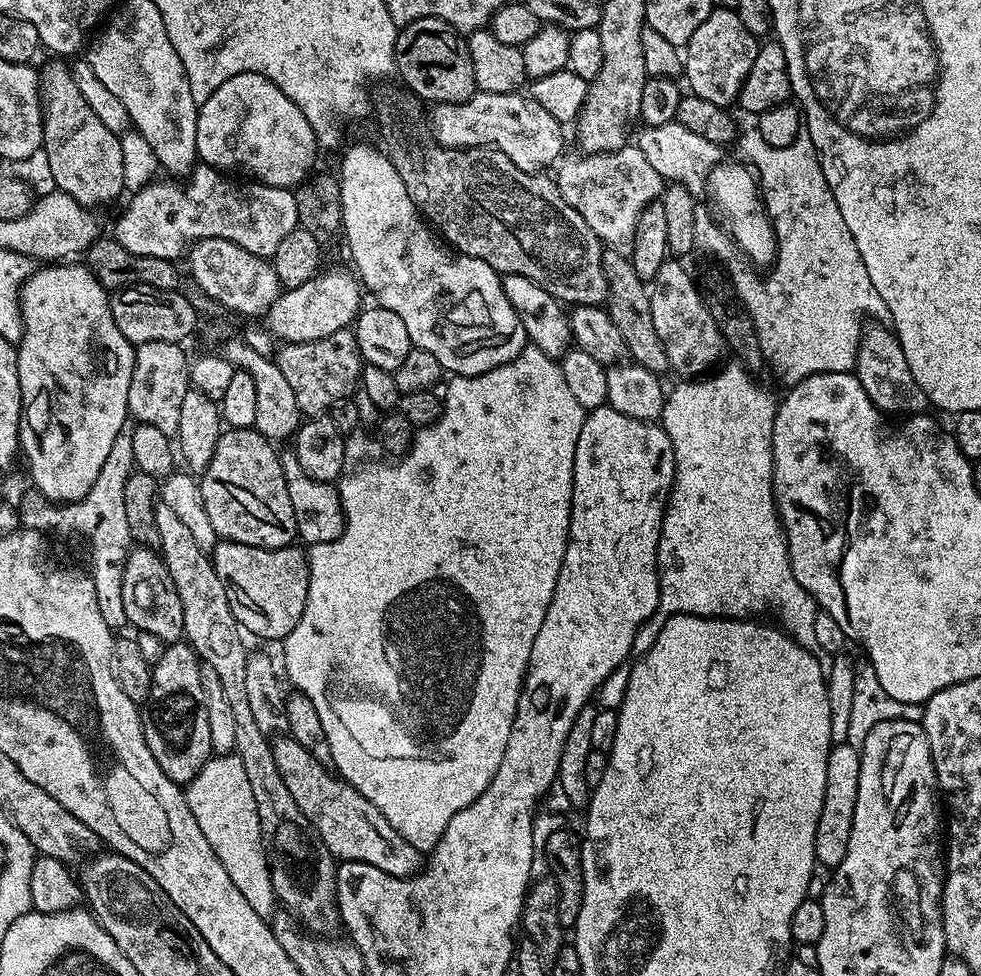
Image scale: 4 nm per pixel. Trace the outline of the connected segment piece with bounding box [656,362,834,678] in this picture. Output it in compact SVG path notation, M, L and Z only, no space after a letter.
M725 363L719 371L707 378L692 378L687 382L680 382L680 385L673 392L671 389L664 398L664 409L660 415L659 423L666 430L670 442L674 446L674 470L676 473L672 491L668 493L668 509L664 511L664 521L660 527L660 541L656 555L656 566L660 569L660 607L658 612L664 618L685 614L717 618L752 618L757 615L755 612L760 612L763 608L773 608L786 623L792 624L792 628L790 627L792 639L797 640L816 659L818 670L822 670L822 674L826 678L832 669L834 656L833 653L828 653L820 645L820 636L816 633L816 612L818 616L816 599L801 586L798 578L794 578L792 559L788 557L788 540L784 536L784 525L780 522L780 513L776 511L776 499L772 489L772 431L778 404L777 401L772 401L771 394L756 381L756 378L750 375L743 364L732 363L728 365Z

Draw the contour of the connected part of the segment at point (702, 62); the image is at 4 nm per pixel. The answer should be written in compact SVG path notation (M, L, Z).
M713 7L706 22L694 30L694 38L690 38L682 52L682 76L688 79L687 91L698 98L706 98L706 102L714 102L714 106L728 108L735 105L757 49L757 37L742 26L742 18L735 10Z

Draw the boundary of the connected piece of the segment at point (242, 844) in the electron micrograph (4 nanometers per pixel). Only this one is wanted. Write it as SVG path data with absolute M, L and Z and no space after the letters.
M229 754L208 760L206 766L202 766L202 770L198 770L195 778L186 785L186 795L194 822L198 822L202 834L206 834L206 842L210 842L214 854L218 854L218 862L226 866L226 874L230 874L234 886L242 890L242 898L250 902L254 914L271 917L277 911L278 901L272 885L270 857L264 846L258 806L254 806L254 793L246 779L242 758Z

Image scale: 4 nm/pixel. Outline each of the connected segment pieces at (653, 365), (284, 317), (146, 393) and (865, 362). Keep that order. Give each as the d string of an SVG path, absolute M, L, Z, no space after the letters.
M610 247L604 248L604 273L608 283L606 307L614 326L618 326L618 334L622 334L627 355L646 370L657 374L667 373L669 366L666 350L662 350L662 341L658 338L654 317L650 315L649 285L642 278L638 278L629 257L618 254Z
M332 268L329 272L327 269L310 282L302 282L302 286L281 291L274 306L270 306L268 313L262 317L263 327L284 344L314 342L318 338L330 338L330 334L348 328L362 311L362 285L349 272L344 268Z
M146 342L135 345L136 361L134 362L134 374L130 374L130 394L128 395L128 414L136 424L155 426L162 430L170 438L175 437L178 430L178 422L182 411L182 401L190 391L188 370L190 367L190 356L183 352L180 344L170 342Z
M868 322L863 325L854 375L858 382L862 382L862 390L866 390L870 402L874 402L881 413L920 414L929 407L926 394L918 386L918 382L914 382L914 374L910 374L906 354L902 354L896 333L883 323Z

